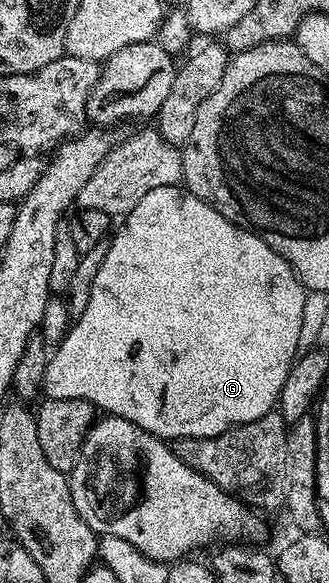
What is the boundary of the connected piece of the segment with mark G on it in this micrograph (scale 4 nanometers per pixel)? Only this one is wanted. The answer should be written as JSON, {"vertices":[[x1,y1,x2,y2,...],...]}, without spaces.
{"vertices":[[179,185,154,188,154,192,146,192,146,196,138,200,132,211,123,215,121,222,124,223,120,231,118,226,108,242,106,260,102,260,102,268,98,268,98,276,94,276,94,288,90,288,90,304,86,304,86,312,82,312,82,316,69,325,68,333,58,348,51,351,44,373,43,393,48,398,58,400,86,400,97,411,113,418,130,420,138,424,138,428,165,440,218,436,230,428,273,413,280,400,282,384,286,384,286,376,298,357,298,332,302,332,306,287,301,284,290,264,278,256,270,244,261,240,259,234,226,220,222,212]]}

